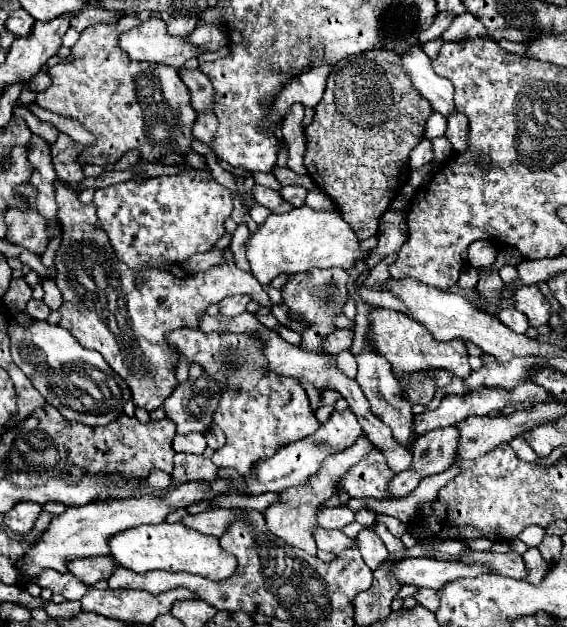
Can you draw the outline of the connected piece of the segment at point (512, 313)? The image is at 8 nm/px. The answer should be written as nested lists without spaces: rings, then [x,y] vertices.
[[[509,308],[509,310],[499,312],[497,318],[499,318],[505,326],[509,326],[513,332],[517,332],[517,334],[525,334],[527,328],[529,328],[525,314],[519,312],[519,310],[515,310],[515,308]]]

